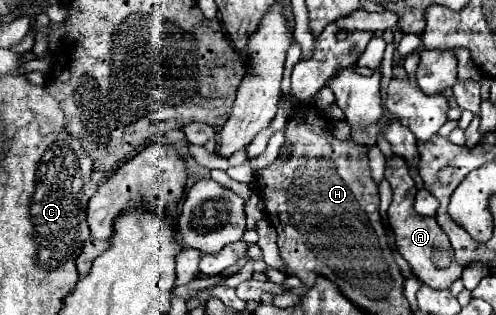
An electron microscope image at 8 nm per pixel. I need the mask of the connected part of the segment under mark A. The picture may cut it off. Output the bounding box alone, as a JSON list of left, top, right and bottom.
[384,157,462,289]

